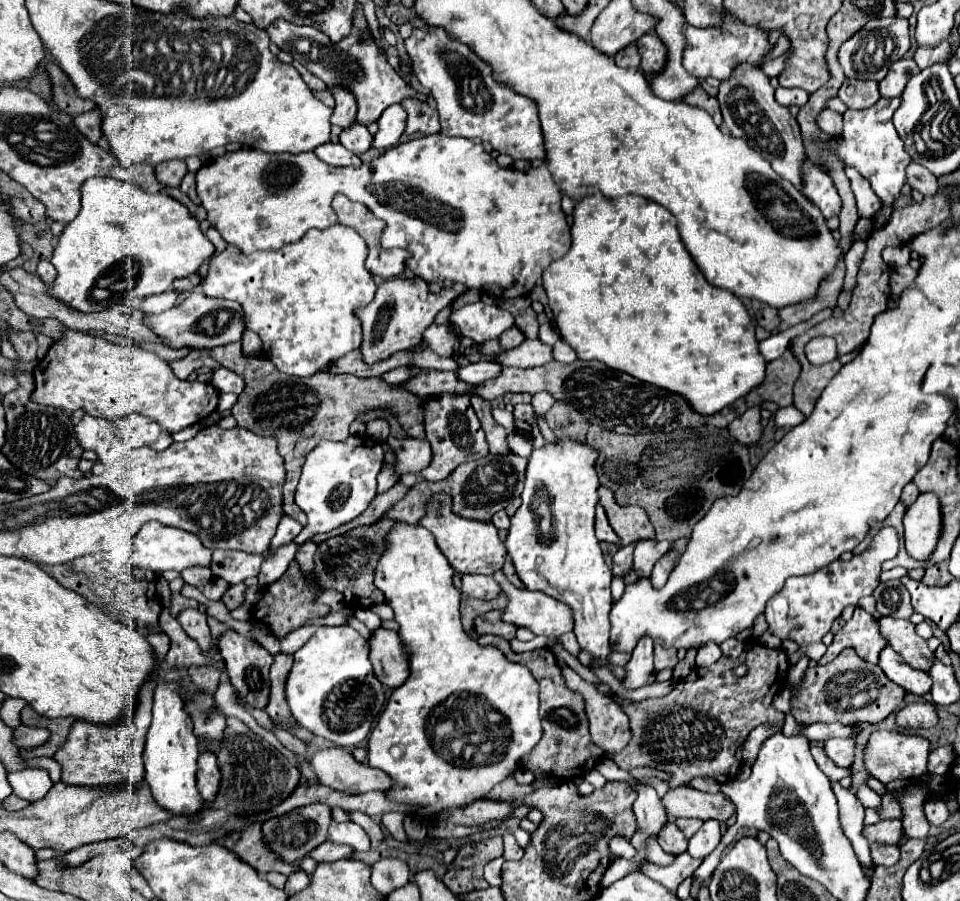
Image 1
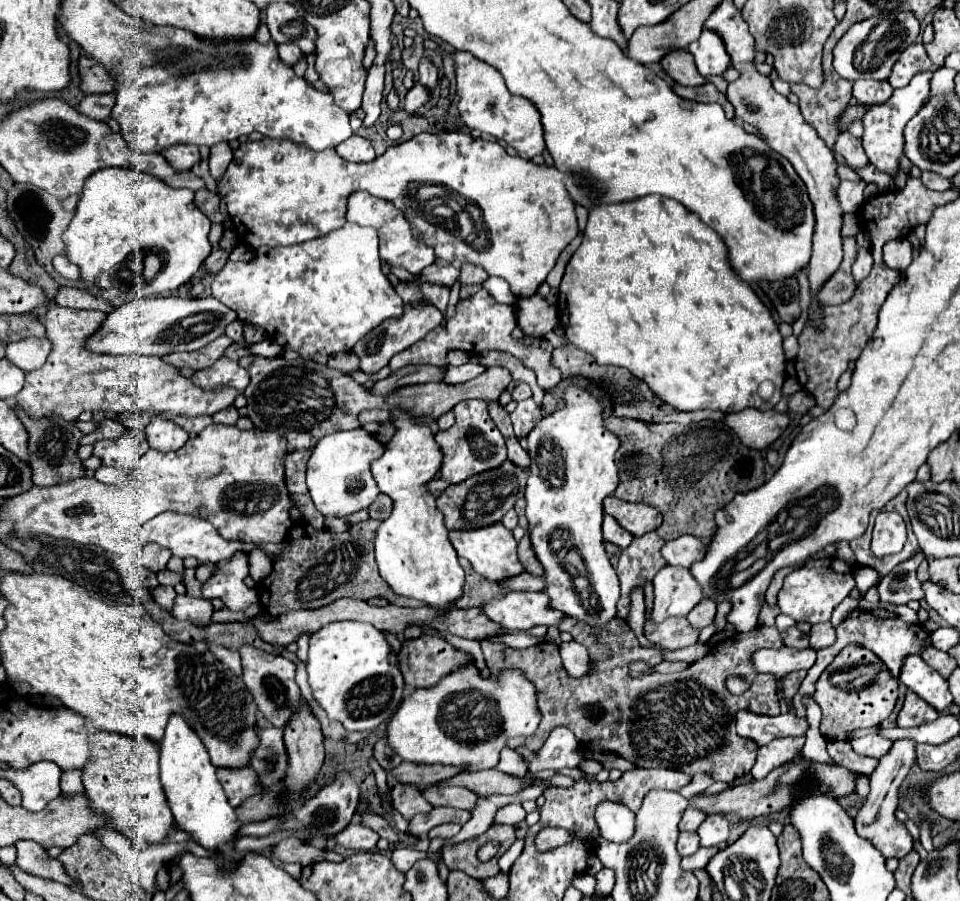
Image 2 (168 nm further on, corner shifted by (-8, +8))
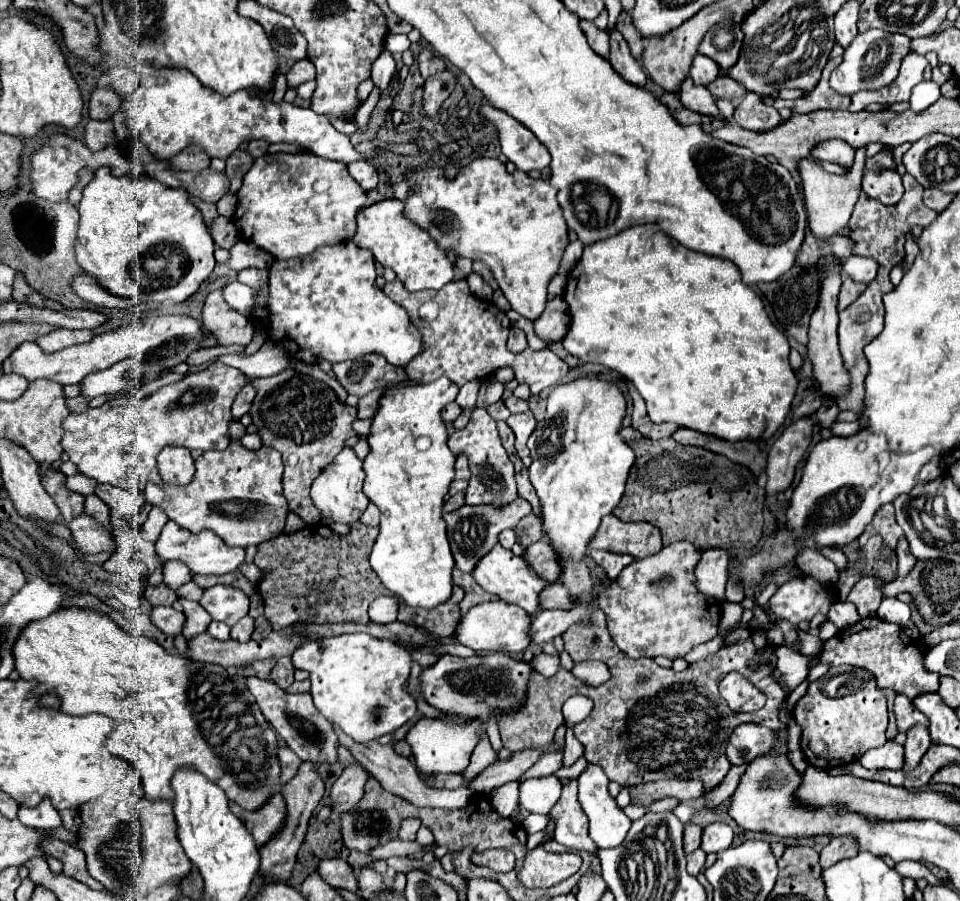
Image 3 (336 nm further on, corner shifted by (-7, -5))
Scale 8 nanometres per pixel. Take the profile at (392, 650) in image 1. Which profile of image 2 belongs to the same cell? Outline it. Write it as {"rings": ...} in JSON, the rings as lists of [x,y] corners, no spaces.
{"rings":[[[419,636],[405,640],[399,652],[403,680],[415,688],[435,686],[441,676],[471,660],[471,654],[455,650],[439,636]]]}

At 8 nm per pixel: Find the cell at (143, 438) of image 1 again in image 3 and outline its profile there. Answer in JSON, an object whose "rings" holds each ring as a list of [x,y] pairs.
{"rings":[[[166,447],[158,455],[158,469],[164,483],[188,485],[194,475],[194,459],[186,447]]]}

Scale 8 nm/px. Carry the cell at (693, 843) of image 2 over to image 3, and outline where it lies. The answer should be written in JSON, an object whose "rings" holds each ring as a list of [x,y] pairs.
{"rings":[[[696,849],[694,853],[688,855],[688,873],[698,877],[700,873],[704,873],[704,863],[706,863],[706,853],[702,849]]]}

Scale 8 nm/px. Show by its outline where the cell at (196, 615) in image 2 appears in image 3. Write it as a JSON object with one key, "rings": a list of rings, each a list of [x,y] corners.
{"rings":[[[152,607],[150,611],[150,621],[156,625],[162,633],[166,635],[176,635],[184,627],[184,615],[176,611],[174,607]]]}

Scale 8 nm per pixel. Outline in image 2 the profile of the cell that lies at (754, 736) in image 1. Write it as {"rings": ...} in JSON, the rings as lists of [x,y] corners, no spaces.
{"rings":[[[795,670],[783,680],[783,702],[785,702],[787,710],[791,710],[791,712],[795,712],[793,710],[793,696],[797,692],[797,688],[801,686],[805,674],[807,674],[807,670]]]}

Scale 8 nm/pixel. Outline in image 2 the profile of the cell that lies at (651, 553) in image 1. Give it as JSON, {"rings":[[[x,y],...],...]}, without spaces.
{"rings":[[[679,536],[675,540],[669,540],[663,548],[661,548],[661,554],[663,558],[669,562],[669,564],[675,564],[675,566],[683,566],[683,568],[689,568],[695,560],[701,560],[707,552],[707,546],[695,538],[695,536]]]}

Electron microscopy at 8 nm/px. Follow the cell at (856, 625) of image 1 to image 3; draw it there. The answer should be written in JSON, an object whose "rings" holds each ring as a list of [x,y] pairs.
{"rings":[[[868,617],[854,623],[848,629],[842,629],[836,637],[824,643],[820,653],[820,663],[838,665],[854,665],[874,673],[880,689],[894,689],[896,693],[904,693],[910,699],[922,693],[936,693],[940,677],[936,673],[928,673],[922,665],[922,651],[916,641],[908,639],[900,625],[882,621],[878,617]]]}

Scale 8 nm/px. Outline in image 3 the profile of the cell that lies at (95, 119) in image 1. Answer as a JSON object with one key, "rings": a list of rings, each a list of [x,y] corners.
{"rings":[[[96,87],[90,95],[90,117],[92,119],[110,119],[120,109],[120,97],[112,89]]]}

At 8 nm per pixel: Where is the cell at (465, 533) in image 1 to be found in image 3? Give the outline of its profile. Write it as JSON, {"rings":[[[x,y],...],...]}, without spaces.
{"rings":[[[496,545],[486,557],[480,559],[480,563],[474,569],[474,579],[480,583],[480,587],[496,597],[500,597],[506,603],[520,605],[526,613],[536,615],[540,611],[540,591],[548,585],[542,577],[538,577],[528,563],[522,557],[516,557],[512,551],[504,549],[502,545]]]}

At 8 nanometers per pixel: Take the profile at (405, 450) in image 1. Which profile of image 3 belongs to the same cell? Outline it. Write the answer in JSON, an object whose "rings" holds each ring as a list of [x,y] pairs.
{"rings":[[[468,381],[460,393],[458,393],[458,405],[462,407],[462,415],[454,421],[456,429],[462,429],[468,421],[470,421],[470,415],[472,411],[476,409],[476,397],[478,397],[478,389],[480,389],[480,381]]]}

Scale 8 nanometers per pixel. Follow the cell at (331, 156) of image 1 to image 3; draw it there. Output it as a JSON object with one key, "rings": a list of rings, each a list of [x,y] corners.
{"rings":[[[354,161],[354,163],[348,163],[348,171],[360,183],[360,187],[364,191],[372,191],[372,189],[378,187],[378,173],[376,173],[372,163],[368,163],[368,161]]]}

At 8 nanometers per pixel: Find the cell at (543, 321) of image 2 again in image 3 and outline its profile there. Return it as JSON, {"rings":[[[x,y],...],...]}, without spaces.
{"rings":[[[554,297],[548,301],[544,313],[534,321],[536,335],[542,341],[562,341],[566,331],[568,331],[570,315],[568,315],[568,305],[564,303],[564,297]]]}

